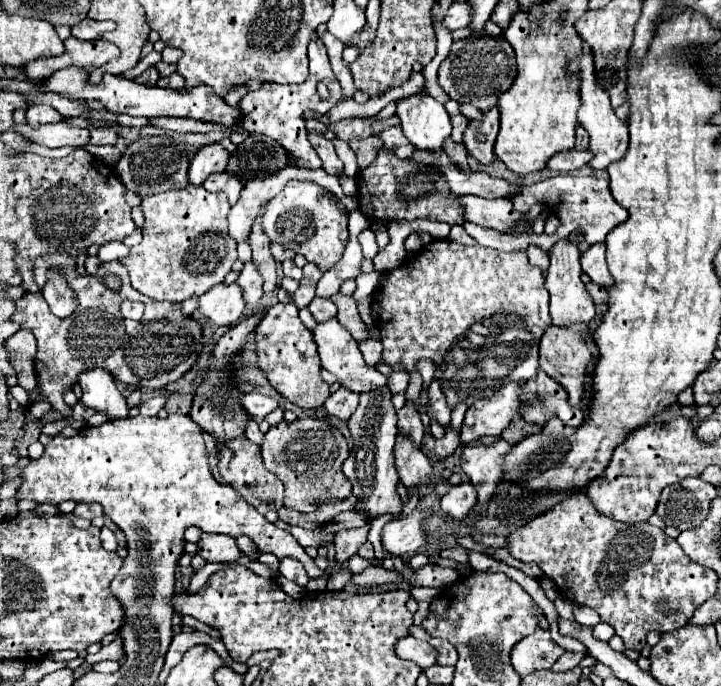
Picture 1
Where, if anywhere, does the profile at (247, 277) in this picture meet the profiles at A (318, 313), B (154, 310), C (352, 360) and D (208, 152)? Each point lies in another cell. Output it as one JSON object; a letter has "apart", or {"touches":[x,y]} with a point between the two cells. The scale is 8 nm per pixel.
{"A":"apart","B":"apart","C":"apart","D":"apart"}

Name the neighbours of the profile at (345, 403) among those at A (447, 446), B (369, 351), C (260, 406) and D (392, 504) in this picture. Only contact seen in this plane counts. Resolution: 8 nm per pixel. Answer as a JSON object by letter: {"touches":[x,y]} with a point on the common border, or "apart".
{"A":"apart","B":"apart","C":"apart","D":{"touches":[355,408]}}

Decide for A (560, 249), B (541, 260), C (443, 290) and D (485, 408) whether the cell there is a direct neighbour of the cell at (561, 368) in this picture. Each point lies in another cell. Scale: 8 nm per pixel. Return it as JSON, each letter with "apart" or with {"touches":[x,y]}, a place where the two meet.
{"A":{"touches":[562,326]},"B":"apart","C":{"touches":[539,345]},"D":"apart"}

